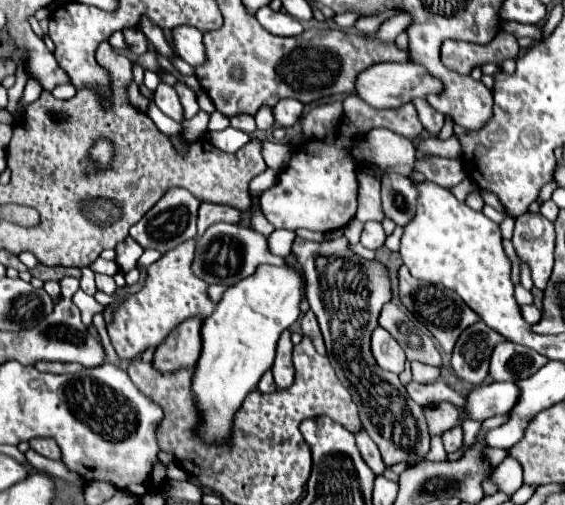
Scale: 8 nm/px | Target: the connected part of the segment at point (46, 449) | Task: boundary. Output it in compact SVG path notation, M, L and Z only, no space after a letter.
M31 439L29 445L33 451L37 451L39 455L43 455L47 459L59 459L59 455L61 455L61 451L59 451L57 443L53 443L53 439Z

